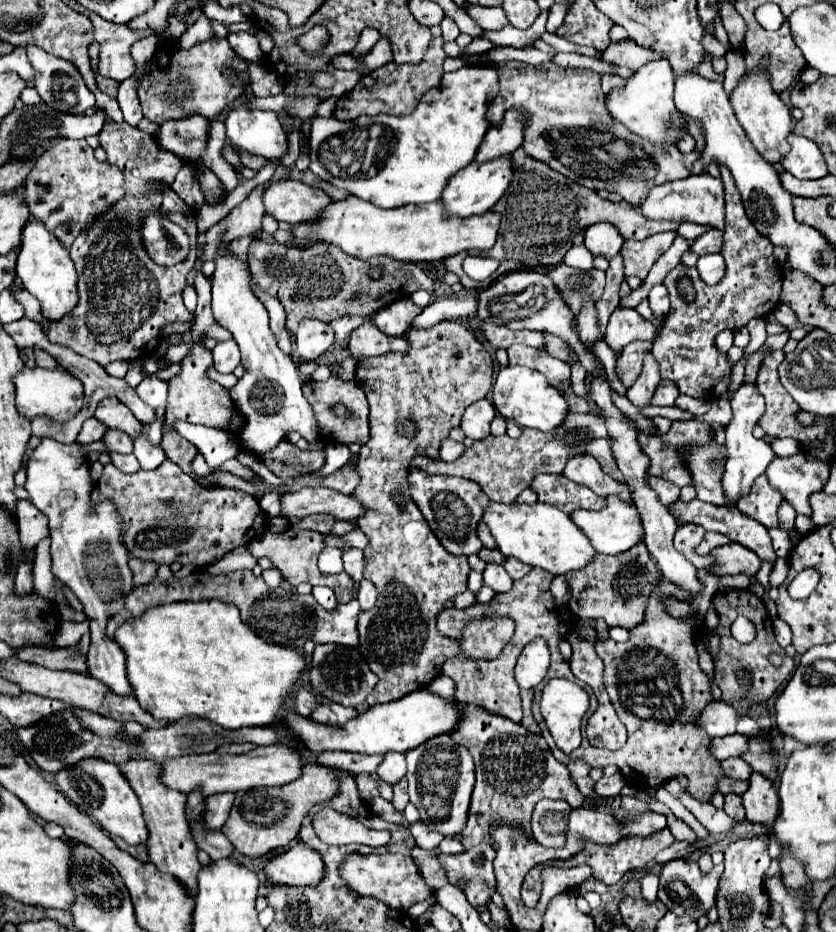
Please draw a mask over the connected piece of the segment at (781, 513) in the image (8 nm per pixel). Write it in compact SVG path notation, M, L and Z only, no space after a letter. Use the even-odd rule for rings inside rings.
M782 501L780 507L778 507L778 519L782 523L782 529L792 529L794 527L794 517L796 517L796 511L794 507L788 503L788 501Z

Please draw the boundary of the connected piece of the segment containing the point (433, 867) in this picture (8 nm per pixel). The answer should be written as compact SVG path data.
M418 845L412 849L412 859L414 859L416 867L420 869L424 881L430 885L432 891L442 889L442 887L448 883L446 871L442 869L442 865L440 865L440 861L438 861L438 855L440 855L440 849L426 851L426 849L418 847Z

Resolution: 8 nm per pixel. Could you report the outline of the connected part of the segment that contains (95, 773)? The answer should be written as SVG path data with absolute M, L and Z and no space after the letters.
M86 759L86 761L78 761L78 765L70 765L70 769L58 771L54 779L58 789L80 811L88 813L100 827L104 827L104 831L108 831L110 835L122 837L130 845L146 843L148 829L142 817L138 797L116 765L110 765L108 761L102 761L102 759Z

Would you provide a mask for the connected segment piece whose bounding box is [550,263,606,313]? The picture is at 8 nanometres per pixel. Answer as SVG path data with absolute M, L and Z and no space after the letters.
M560 263L556 269L552 269L550 277L574 313L578 313L584 299L594 297L598 301L598 297L602 297L602 289L606 283L604 271L598 271L598 269L578 271L564 263Z

